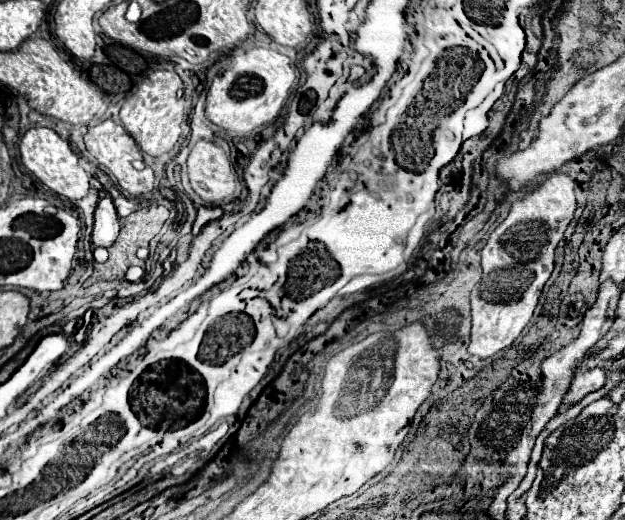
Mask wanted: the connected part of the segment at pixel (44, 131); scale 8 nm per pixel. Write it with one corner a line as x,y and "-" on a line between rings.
34,127
28,129
20,141
20,155
24,165
54,193
78,201
88,195
88,173
80,167
76,153
72,151
70,143
64,141
54,129
48,127

